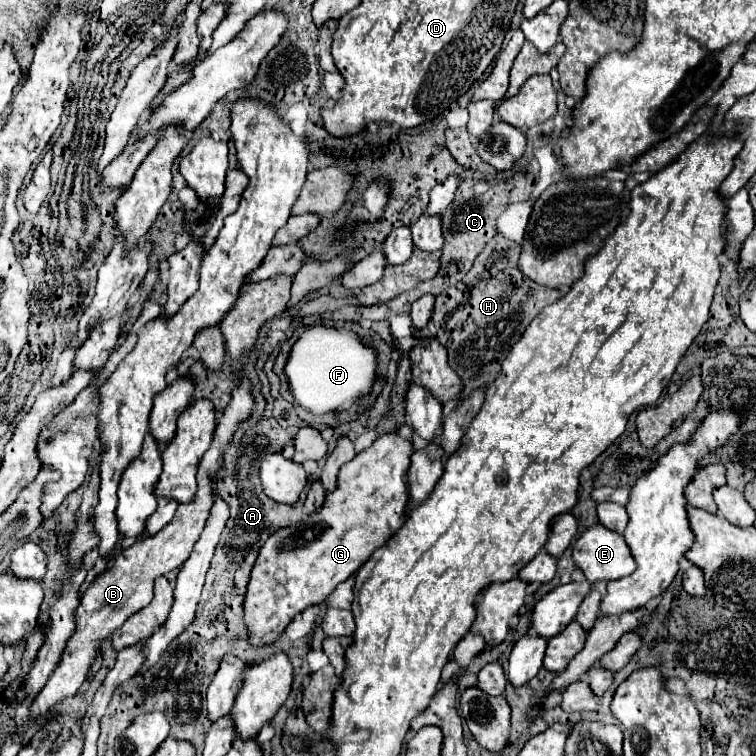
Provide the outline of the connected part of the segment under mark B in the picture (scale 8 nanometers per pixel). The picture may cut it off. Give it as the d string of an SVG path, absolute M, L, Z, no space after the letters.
M247 379L241 381L241 387L237 387L233 391L233 399L227 405L227 409L223 411L223 415L219 417L219 425L215 429L211 447L207 449L207 453L203 455L203 459L199 461L199 471L197 471L197 497L193 503L189 505L179 505L175 511L175 517L171 523L167 523L167 527L163 527L157 535L135 541L131 547L123 549L107 567L107 571L103 571L103 575L99 575L91 587L83 593L81 605L77 607L77 629L75 633L69 637L67 647L63 651L61 657L61 665L53 671L51 679L47 681L47 687L33 699L31 703L31 719L37 719L39 715L45 715L49 711L55 709L57 703L61 703L65 697L73 697L77 693L77 689L81 687L85 675L87 675L87 667L91 667L91 659L95 659L95 653L101 645L101 641L105 637L109 637L115 629L119 629L129 615L141 611L147 603L151 603L151 595L153 595L153 581L155 577L173 571L177 567L181 567L187 561L187 555L191 553L191 547L195 545L195 539L199 539L201 531L203 531L206 521L209 517L209 509L213 503L213 485L211 481L215 479L215 473L219 469L223 451L237 425L249 417L251 409L253 409L253 397L251 397L251 383Z

